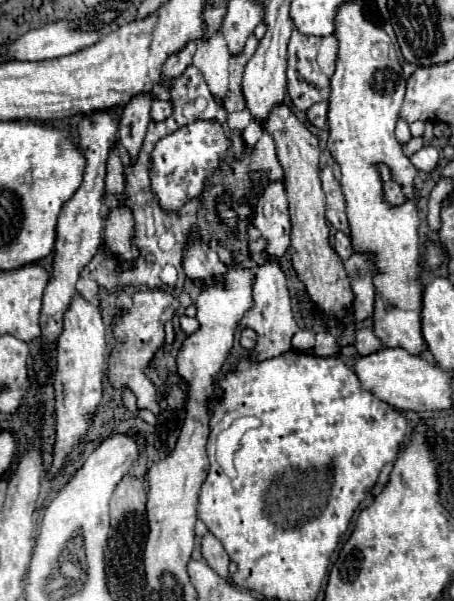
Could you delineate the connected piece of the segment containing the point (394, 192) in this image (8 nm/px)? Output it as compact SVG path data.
M381 165L381 177L383 177L383 183L385 183L385 199L387 199L389 203L393 203L393 205L401 205L401 203L405 201L403 191L401 191L401 187L391 179L391 173L389 173L389 169L387 169L385 165Z

